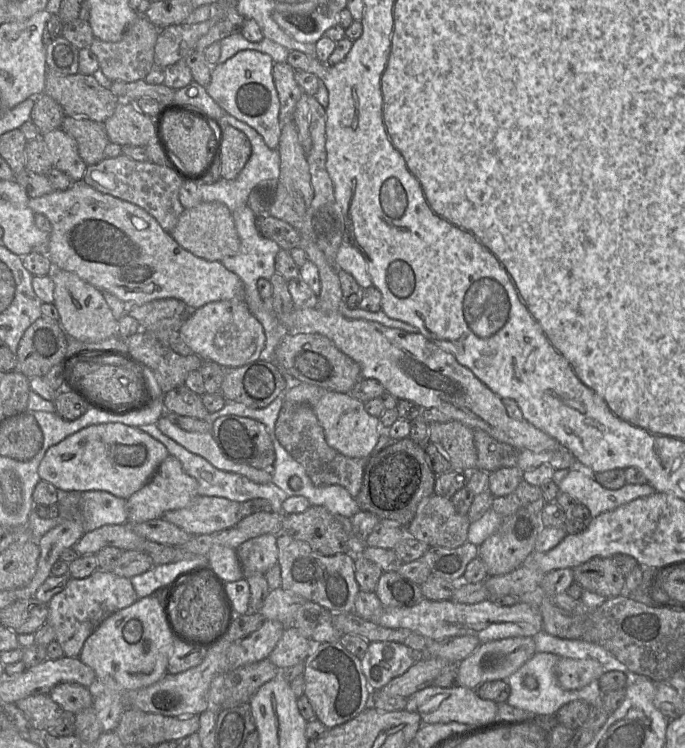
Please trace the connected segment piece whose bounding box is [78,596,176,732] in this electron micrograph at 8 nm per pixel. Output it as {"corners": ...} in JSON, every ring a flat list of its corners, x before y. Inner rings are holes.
{"corners":[[151,596,137,599,130,606,107,617,86,639,78,658,95,672,96,681,88,689,92,693,92,706,103,732,114,731,117,727,121,714,128,707,129,692,150,686,168,673,168,659,175,639,166,616,163,596,159,600]]}

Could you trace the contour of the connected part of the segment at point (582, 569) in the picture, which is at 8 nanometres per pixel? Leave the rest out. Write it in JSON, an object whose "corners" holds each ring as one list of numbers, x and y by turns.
{"corners":[[594,557,573,569,574,582,583,590,611,599,624,593,625,577,611,558]]}

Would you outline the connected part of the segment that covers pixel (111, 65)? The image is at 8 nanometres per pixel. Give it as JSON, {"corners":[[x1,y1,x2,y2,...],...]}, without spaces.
{"corners":[[144,15,139,16,117,42,106,42,94,37,89,48,95,54,99,62,98,76,104,83,144,80,147,74,155,68,155,46,159,31,160,29,152,24]]}

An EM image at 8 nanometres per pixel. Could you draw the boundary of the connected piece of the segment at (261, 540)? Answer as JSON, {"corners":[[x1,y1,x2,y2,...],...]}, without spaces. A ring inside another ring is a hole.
{"corners":[[263,534,251,538,236,549,244,576,263,573,278,561,277,535]]}

